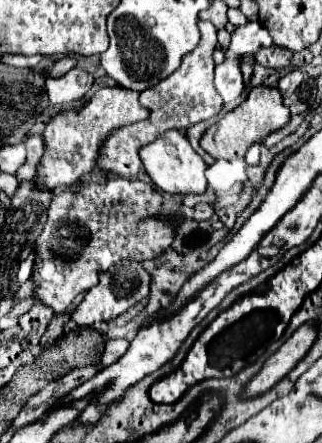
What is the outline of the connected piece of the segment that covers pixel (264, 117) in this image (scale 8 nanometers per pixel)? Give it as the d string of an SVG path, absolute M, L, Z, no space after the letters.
M253 87L247 95L247 99L229 111L221 121L217 121L201 139L201 147L213 157L213 159L241 159L245 157L247 149L255 143L261 143L267 135L283 129L289 123L289 109L283 105L281 93L277 87Z

